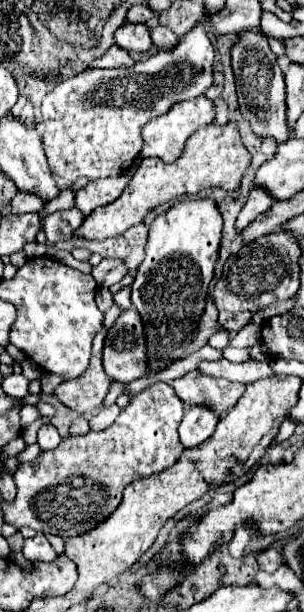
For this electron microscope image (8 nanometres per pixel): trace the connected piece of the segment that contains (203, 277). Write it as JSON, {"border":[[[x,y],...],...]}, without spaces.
{"border":[[[196,199],[196,201],[180,201],[172,205],[166,213],[158,215],[148,231],[146,243],[146,257],[134,275],[132,285],[132,303],[138,309],[144,335],[146,335],[146,365],[148,371],[156,373],[172,365],[176,359],[186,357],[184,353],[198,331],[198,323],[204,311],[208,285],[214,277],[214,267],[218,261],[218,247],[220,247],[220,233],[222,233],[222,215],[212,199]]]}

